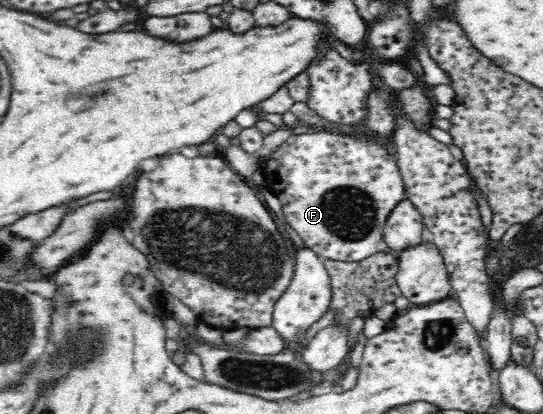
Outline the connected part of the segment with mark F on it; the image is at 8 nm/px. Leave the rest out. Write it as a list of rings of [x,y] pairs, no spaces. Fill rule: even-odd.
[[[320,129],[317,133],[306,131],[300,135],[290,135],[290,137],[277,150],[266,158],[264,163],[259,166],[262,175],[264,175],[264,187],[278,196],[280,201],[280,211],[286,219],[286,223],[298,233],[306,246],[316,253],[319,257],[339,262],[359,262],[371,255],[376,255],[383,248],[383,229],[388,215],[396,207],[398,201],[405,197],[404,185],[398,166],[396,166],[395,155],[390,155],[386,147],[381,146],[373,139],[364,137],[355,137],[354,135],[342,135]]]

